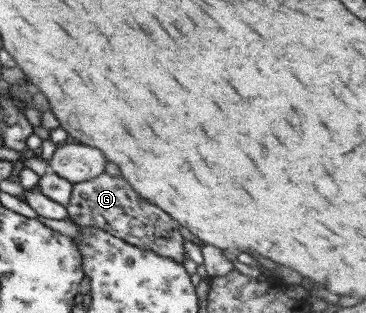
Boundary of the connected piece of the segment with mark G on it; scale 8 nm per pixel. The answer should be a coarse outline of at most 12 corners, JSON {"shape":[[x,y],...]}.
{"shape":[[102,173],[76,183],[70,221],[184,263],[170,214]]}

